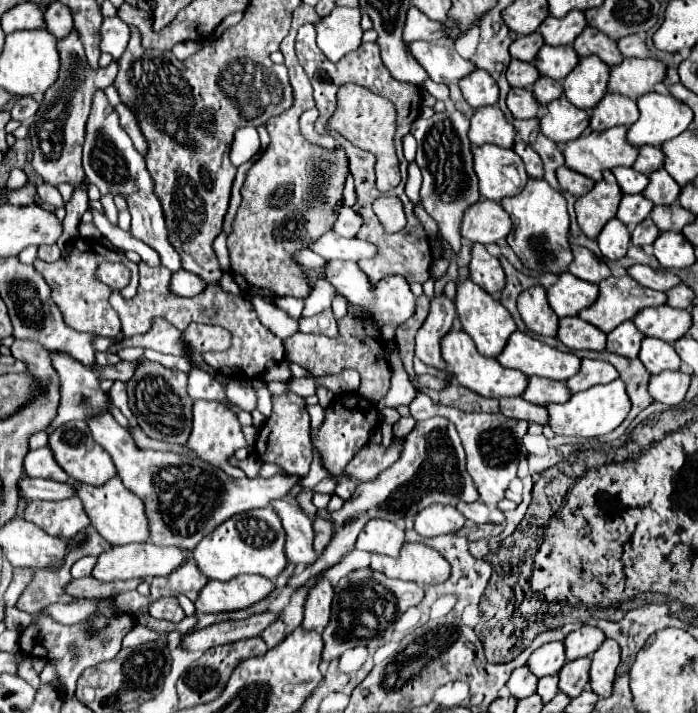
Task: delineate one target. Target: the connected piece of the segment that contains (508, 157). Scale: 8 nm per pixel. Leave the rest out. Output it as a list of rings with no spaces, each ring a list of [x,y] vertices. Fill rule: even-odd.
[[[498,145],[474,147],[474,171],[480,181],[480,195],[490,201],[502,201],[522,191],[528,181],[522,159],[512,151]],[[506,167],[514,167],[518,175],[510,177],[504,173]]]

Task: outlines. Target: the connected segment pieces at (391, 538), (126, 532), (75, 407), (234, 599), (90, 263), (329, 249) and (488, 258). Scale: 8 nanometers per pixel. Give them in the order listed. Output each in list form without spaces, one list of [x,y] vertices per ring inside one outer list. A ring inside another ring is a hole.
[[[370,519],[362,529],[362,535],[358,535],[356,549],[398,557],[402,545],[406,543],[404,533],[406,531],[402,527],[388,519]]]
[[[118,477],[110,479],[110,483],[106,483],[106,487],[86,487],[86,485],[78,483],[78,497],[82,499],[92,525],[98,529],[98,533],[110,545],[128,545],[128,543],[150,541],[150,527],[148,527],[144,503],[130,489],[126,489]]]
[[[54,351],[52,365],[60,375],[61,398],[58,415],[46,429],[48,435],[64,423],[86,421],[86,411],[106,411],[108,397],[100,389],[100,377],[96,373],[90,373],[90,369],[64,351]]]
[[[240,575],[230,583],[208,581],[194,605],[200,613],[240,611],[268,597],[274,591],[274,587],[276,585],[270,579],[262,579],[260,575]]]
[[[76,239],[70,259],[58,259],[54,263],[44,263],[44,261],[36,259],[34,267],[48,279],[48,283],[52,287],[52,299],[60,307],[64,323],[68,327],[72,327],[74,331],[82,331],[82,333],[94,333],[94,335],[102,335],[102,337],[118,337],[122,327],[120,327],[118,313],[110,305],[110,295],[114,291],[108,285],[104,285],[100,279],[94,277],[98,265],[104,261],[118,261],[130,269],[130,273],[132,273],[130,283],[124,289],[120,289],[120,295],[124,299],[134,297],[136,287],[138,287],[138,265],[128,261],[124,253],[116,253],[112,249],[106,249],[100,241],[94,241],[94,239],[92,241]]]
[[[328,231],[322,235],[316,243],[310,245],[310,249],[324,259],[344,259],[344,261],[360,261],[360,259],[370,259],[378,253],[378,247],[374,243],[362,241],[362,239],[346,239],[336,235],[334,231]]]
[[[474,243],[472,245],[472,261],[470,261],[470,279],[480,285],[490,295],[498,295],[506,285],[506,273],[498,261],[498,257],[492,257],[484,245]]]

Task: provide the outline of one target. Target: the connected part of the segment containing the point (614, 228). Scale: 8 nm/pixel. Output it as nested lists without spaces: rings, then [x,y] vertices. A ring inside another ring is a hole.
[[[616,217],[610,219],[602,233],[598,235],[598,245],[600,245],[600,251],[606,259],[622,259],[628,251],[628,245],[630,245],[630,231],[628,227],[618,221]]]

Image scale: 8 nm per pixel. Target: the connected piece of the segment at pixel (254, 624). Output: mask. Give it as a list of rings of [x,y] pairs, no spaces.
[[[260,613],[254,617],[248,617],[244,621],[224,621],[216,623],[204,629],[196,629],[194,633],[188,633],[182,637],[182,643],[186,645],[188,651],[198,651],[206,653],[212,647],[218,645],[228,645],[236,643],[242,639],[252,639],[258,637],[266,627],[270,627],[278,619],[278,613]]]

